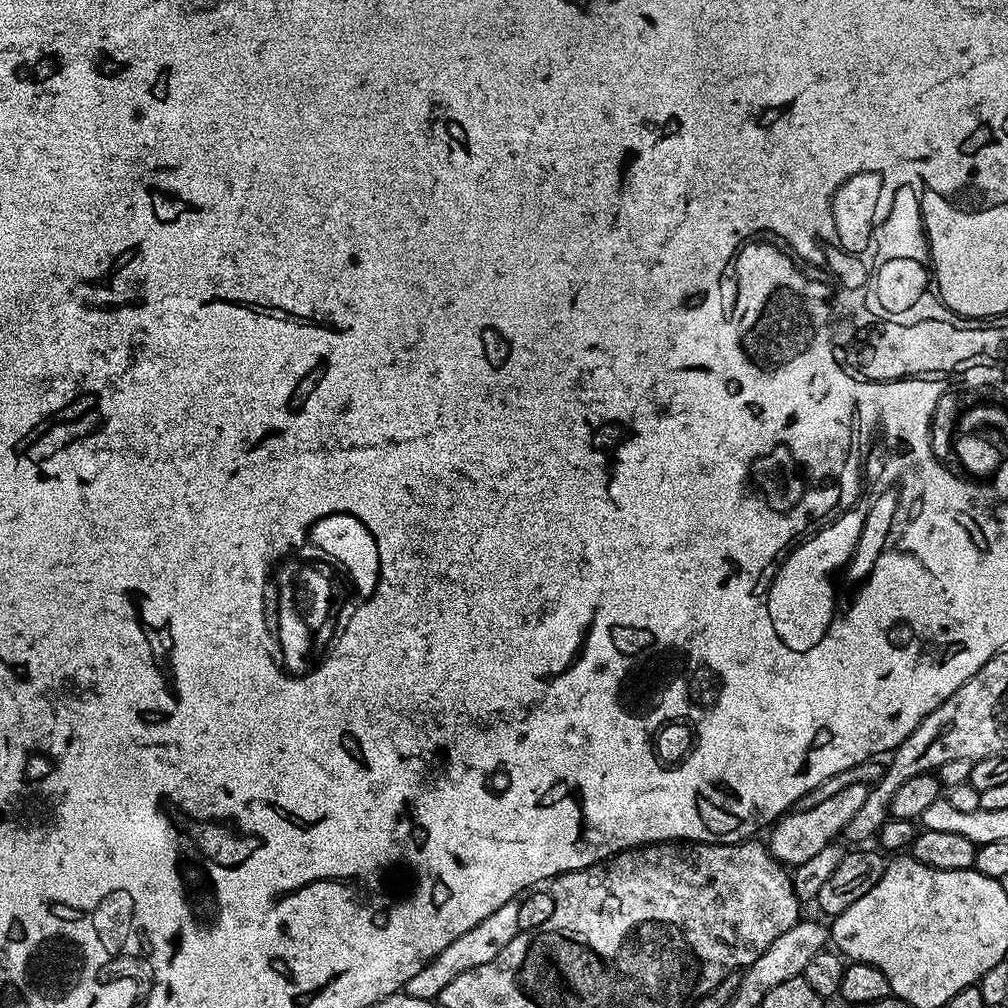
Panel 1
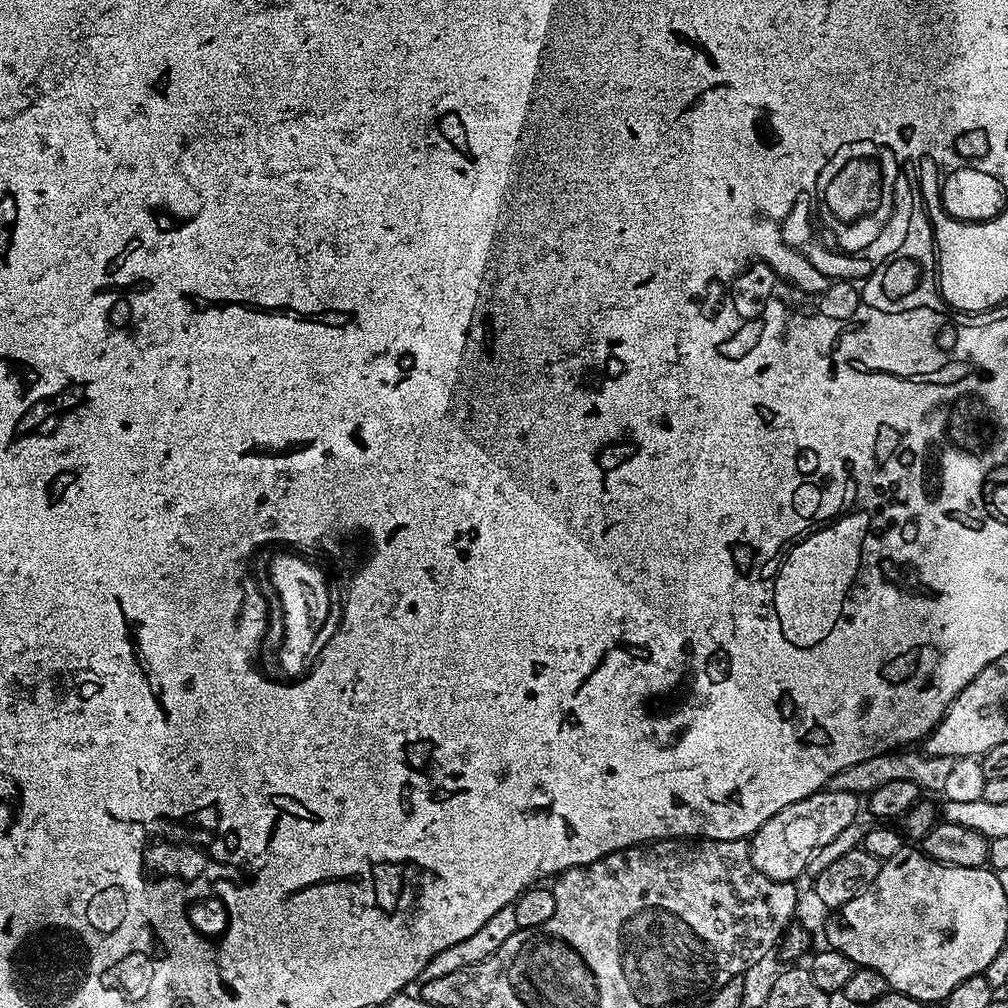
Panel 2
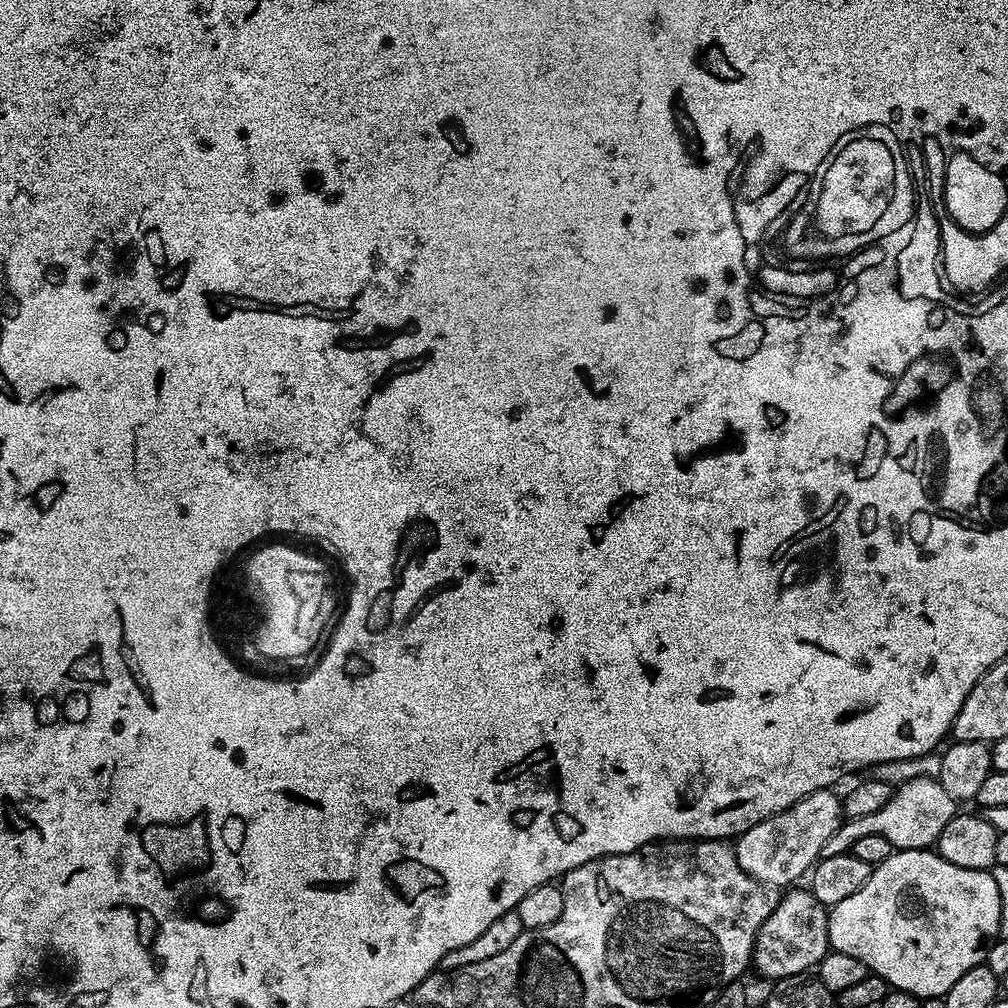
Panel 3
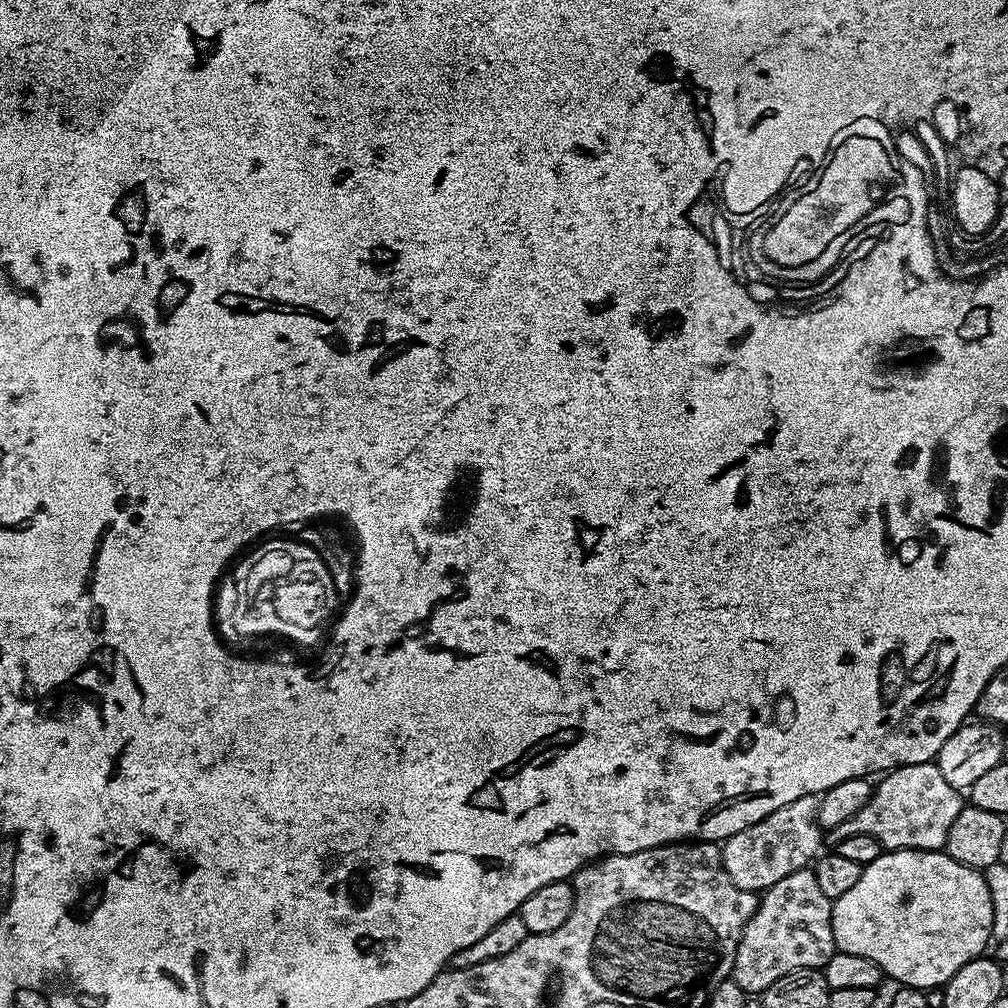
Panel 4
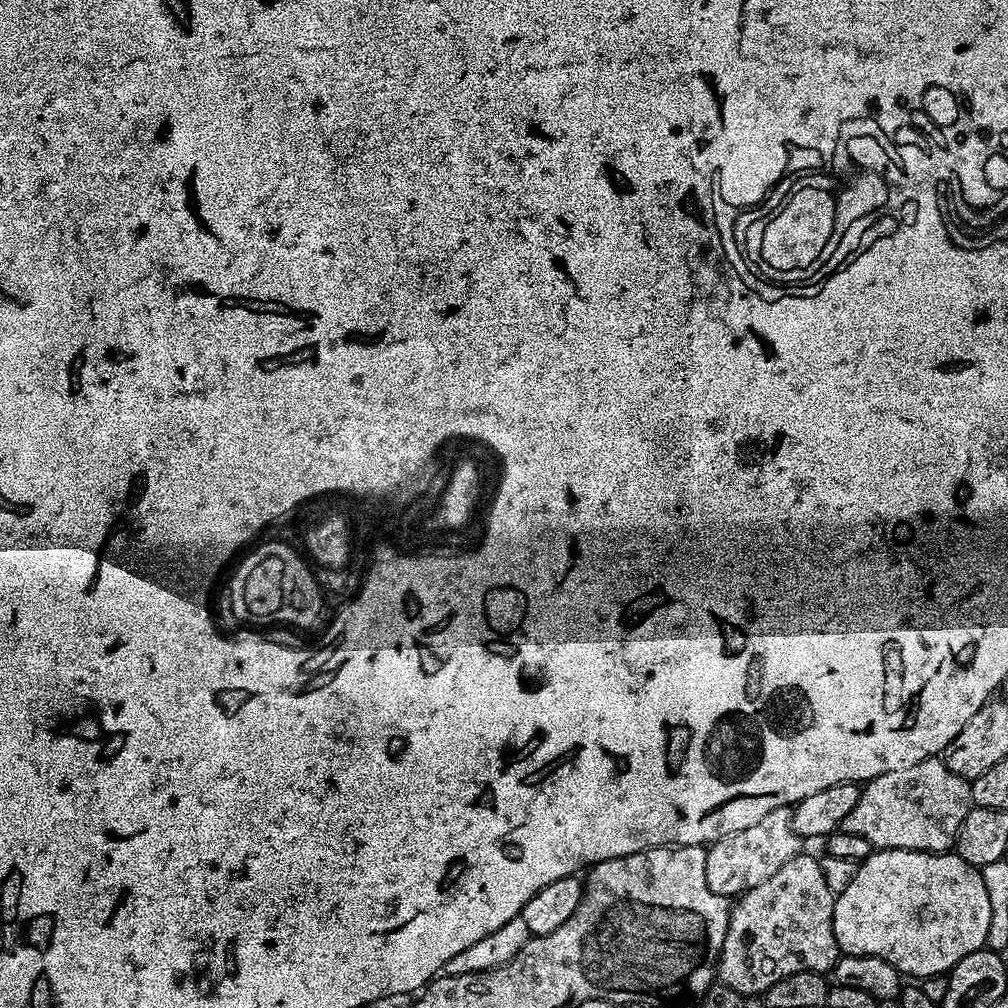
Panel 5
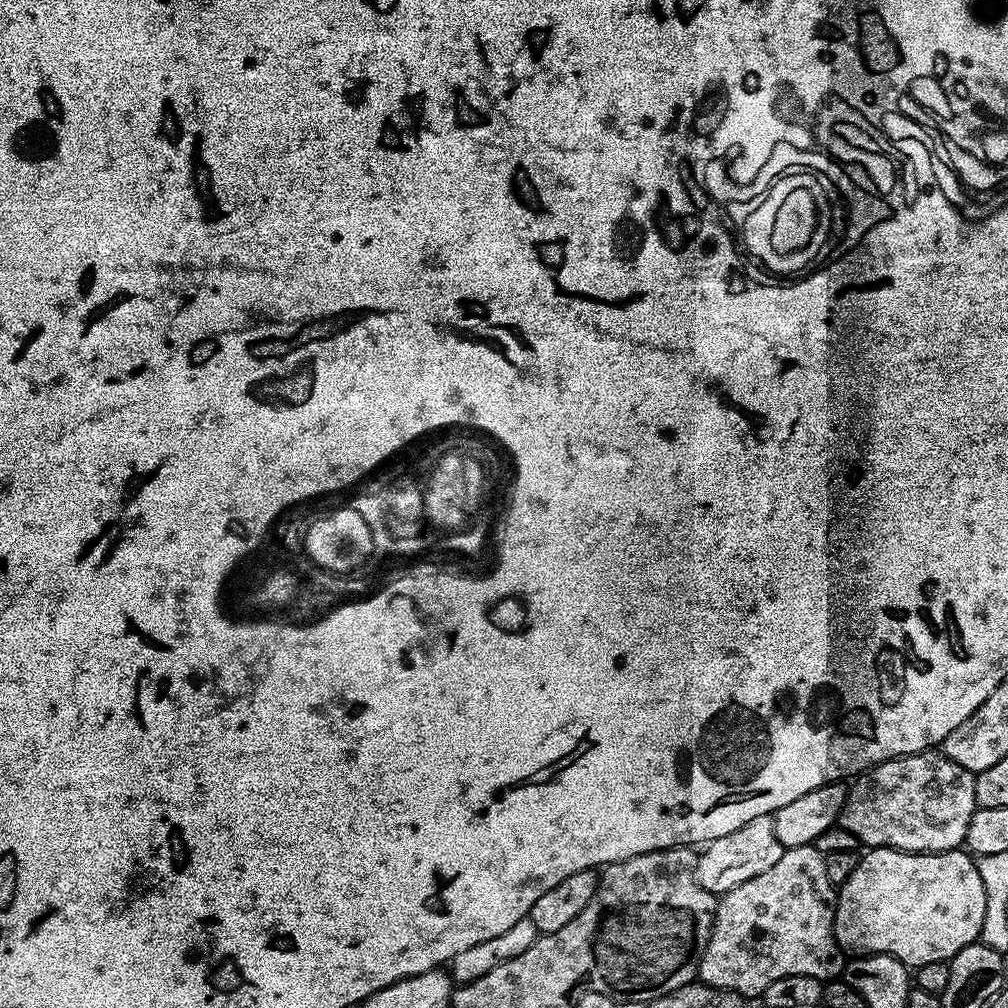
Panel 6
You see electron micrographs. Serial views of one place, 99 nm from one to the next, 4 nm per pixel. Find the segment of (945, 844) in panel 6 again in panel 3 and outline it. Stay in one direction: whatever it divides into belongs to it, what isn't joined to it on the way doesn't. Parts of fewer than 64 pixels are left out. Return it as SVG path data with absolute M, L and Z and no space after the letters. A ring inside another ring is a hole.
M930 777L914 778L910 782L899 785L893 791L890 802L877 810L875 814L866 814L866 818L845 819L834 834L822 846L820 855L823 858L834 858L834 854L851 852L854 842L866 834L882 834L886 842L892 844L893 849L918 848L928 850L935 845L936 839L942 834L946 822L955 816L958 811L957 801L941 786L939 779Z

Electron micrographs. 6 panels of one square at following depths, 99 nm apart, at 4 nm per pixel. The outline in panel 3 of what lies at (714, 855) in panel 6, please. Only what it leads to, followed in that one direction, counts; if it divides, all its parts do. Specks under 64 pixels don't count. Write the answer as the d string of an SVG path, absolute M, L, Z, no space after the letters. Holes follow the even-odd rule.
M819 788L817 792L805 794L786 810L750 826L742 835L735 837L734 847L738 866L754 878L774 888L783 889L797 883L800 875L807 873L821 859L820 851L826 846L830 834L842 823L842 800L835 796L832 788Z

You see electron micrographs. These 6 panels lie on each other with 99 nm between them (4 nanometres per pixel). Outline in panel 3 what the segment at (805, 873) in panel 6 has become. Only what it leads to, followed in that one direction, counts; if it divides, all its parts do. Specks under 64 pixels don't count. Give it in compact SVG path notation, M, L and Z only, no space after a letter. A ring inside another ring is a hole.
M796 886L785 891L774 914L770 914L762 930L758 930L751 967L757 968L762 975L769 976L769 981L772 982L787 976L811 973L830 950L828 914L829 909L822 902L818 902L818 898L814 898L811 890L804 889L803 892L800 886Z

